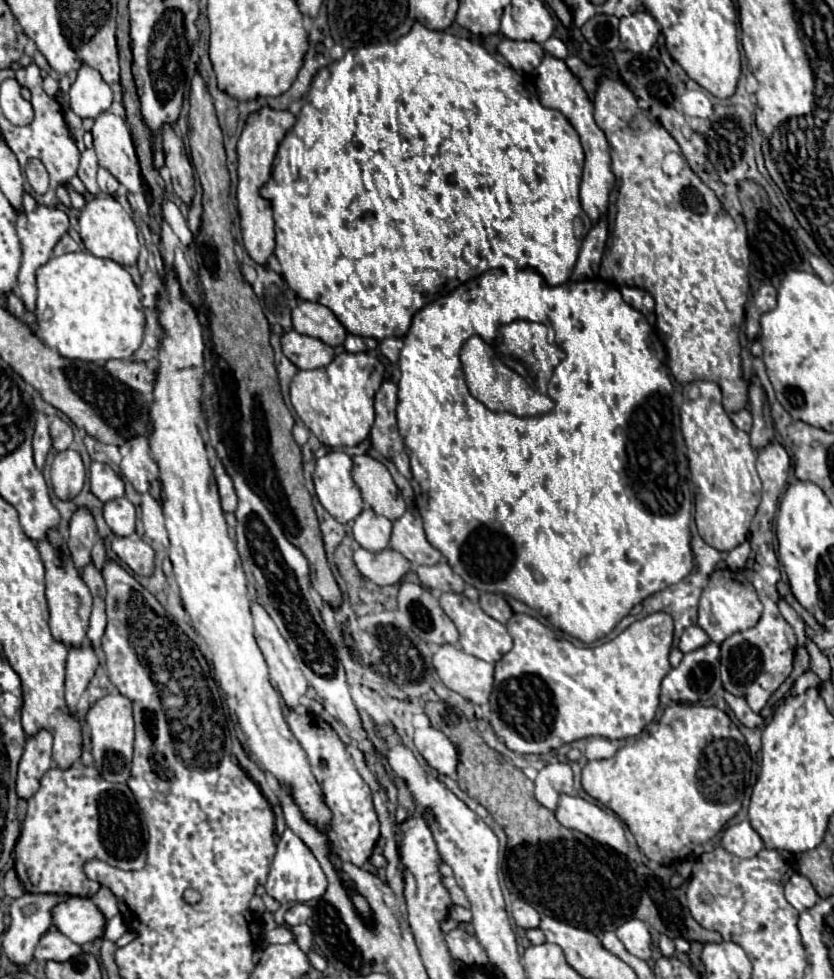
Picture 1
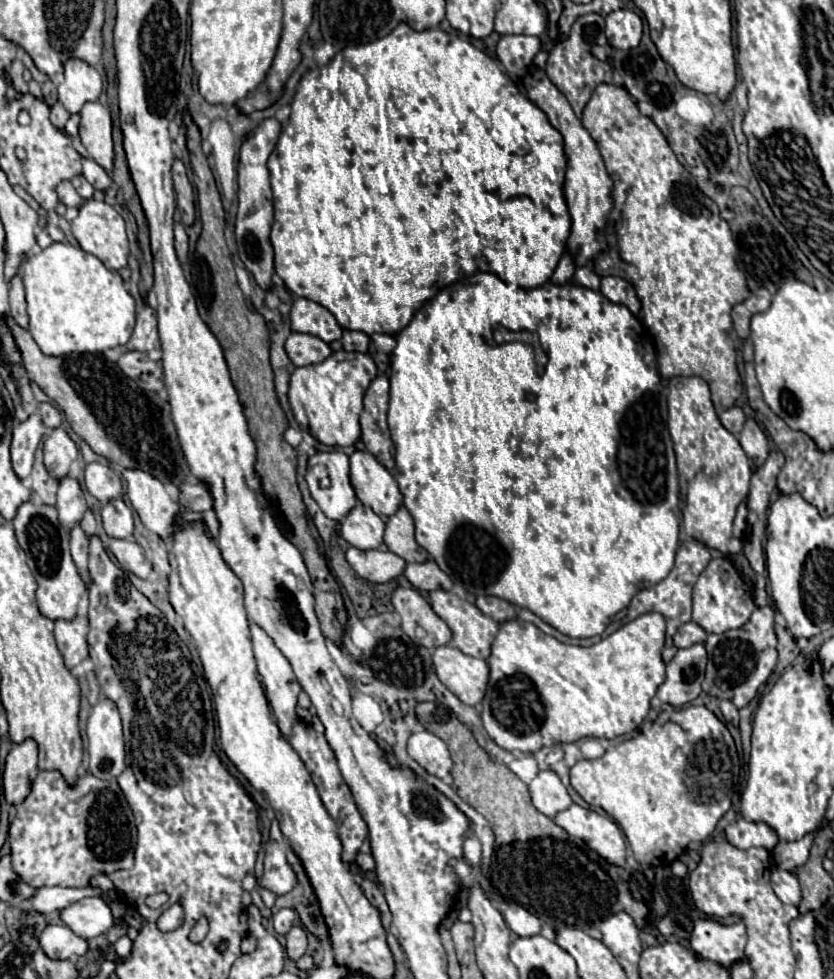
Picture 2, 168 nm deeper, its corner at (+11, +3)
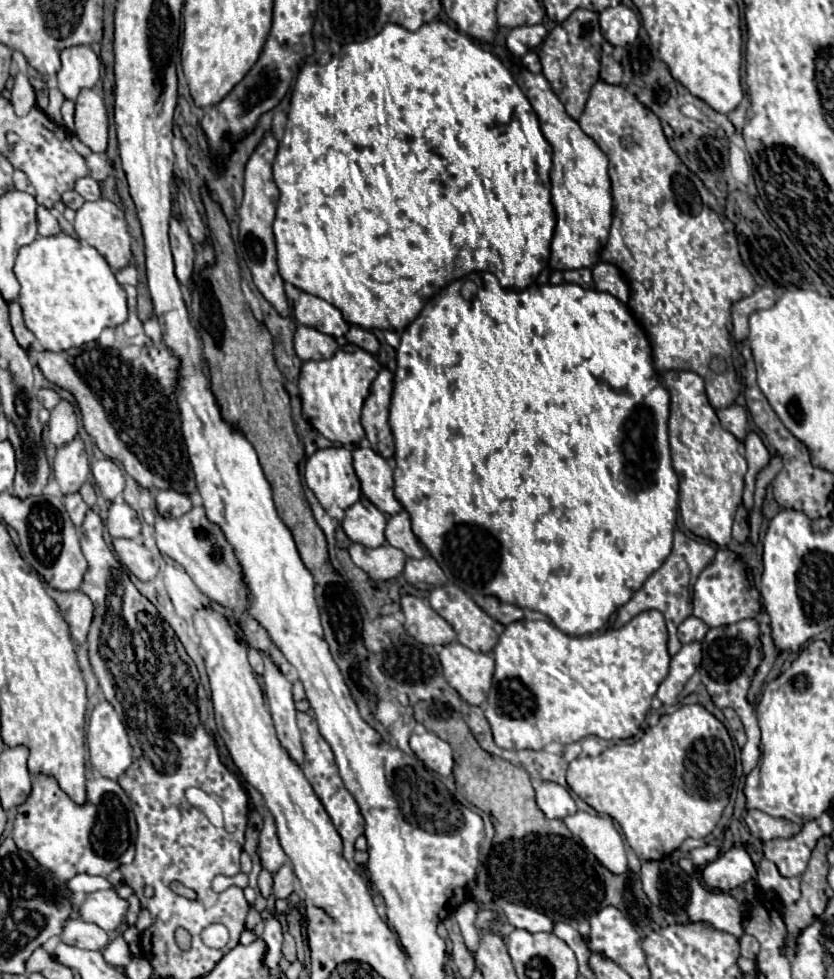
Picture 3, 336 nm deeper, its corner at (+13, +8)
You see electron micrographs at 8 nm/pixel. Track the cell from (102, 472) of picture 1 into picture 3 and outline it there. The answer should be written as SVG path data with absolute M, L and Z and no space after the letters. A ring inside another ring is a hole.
M111 458L105 460L95 460L91 464L91 472L97 484L97 490L101 492L103 498L107 500L115 500L123 488L125 488L125 476L123 470L119 468L117 462L113 462Z

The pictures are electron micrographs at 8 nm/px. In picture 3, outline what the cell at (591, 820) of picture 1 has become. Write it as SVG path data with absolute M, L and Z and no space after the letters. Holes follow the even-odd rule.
M577 812L567 816L565 826L575 840L581 842L595 858L613 874L623 874L627 870L623 838L617 832L611 818L593 816L587 812Z

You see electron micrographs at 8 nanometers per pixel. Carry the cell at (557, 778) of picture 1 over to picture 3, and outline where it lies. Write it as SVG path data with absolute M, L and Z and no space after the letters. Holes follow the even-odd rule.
M543 782L537 788L537 804L547 818L563 820L565 814L575 814L577 806L571 794L555 782Z

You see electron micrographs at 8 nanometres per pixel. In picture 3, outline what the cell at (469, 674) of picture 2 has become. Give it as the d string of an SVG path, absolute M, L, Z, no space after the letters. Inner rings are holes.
M459 642L443 646L439 658L443 664L445 680L459 692L465 702L481 706L491 690L495 668L493 658L483 652L473 652Z

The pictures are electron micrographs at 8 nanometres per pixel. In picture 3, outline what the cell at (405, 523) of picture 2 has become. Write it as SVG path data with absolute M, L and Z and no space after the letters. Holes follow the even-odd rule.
M401 510L399 514L389 518L387 530L385 530L385 538L387 538L387 542L391 546L403 550L409 558L423 558L427 554L425 546L413 534L411 520L409 520L409 514L405 510Z

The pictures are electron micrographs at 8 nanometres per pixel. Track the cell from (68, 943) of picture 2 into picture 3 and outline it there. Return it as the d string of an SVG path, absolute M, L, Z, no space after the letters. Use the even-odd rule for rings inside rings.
M67 920L61 940L85 950L103 950L109 944L109 934L97 924L85 920Z

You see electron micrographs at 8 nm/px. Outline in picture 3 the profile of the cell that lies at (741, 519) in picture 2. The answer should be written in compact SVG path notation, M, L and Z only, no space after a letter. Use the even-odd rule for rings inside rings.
M755 432L747 434L743 450L745 450L745 460L749 464L744 479L743 504L751 510L754 506L755 478L769 464L771 456L769 456L765 444L761 442L761 438Z

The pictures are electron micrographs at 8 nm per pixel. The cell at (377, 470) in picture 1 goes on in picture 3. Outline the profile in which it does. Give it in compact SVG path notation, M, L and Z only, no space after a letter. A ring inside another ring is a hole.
M357 446L353 450L353 466L359 476L363 496L369 502L387 516L403 510L401 502L393 494L393 470L383 456L379 456L373 448Z

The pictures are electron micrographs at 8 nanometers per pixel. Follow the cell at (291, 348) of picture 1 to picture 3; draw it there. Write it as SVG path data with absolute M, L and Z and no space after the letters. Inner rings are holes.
M299 326L295 332L295 352L301 360L325 360L339 350L333 336L321 334L309 326Z

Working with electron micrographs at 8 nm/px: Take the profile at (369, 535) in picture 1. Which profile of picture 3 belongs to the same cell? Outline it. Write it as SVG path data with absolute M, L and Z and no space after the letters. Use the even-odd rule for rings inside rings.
M361 498L345 510L343 530L351 542L363 544L367 548L377 548L385 544L385 524L387 516L377 510L367 498Z

